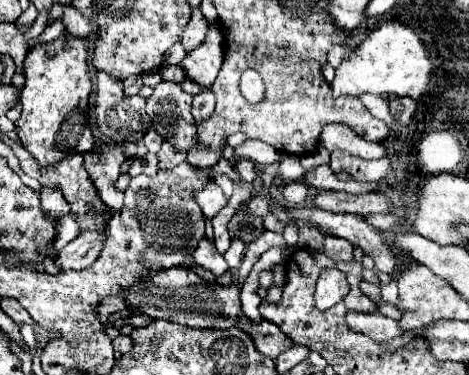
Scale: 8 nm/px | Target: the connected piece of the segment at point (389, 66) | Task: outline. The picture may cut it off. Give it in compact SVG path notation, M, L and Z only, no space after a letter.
M386 22L378 30L366 36L366 40L352 52L350 60L344 60L340 68L336 68L336 78L332 82L334 96L360 96L364 92L368 94L392 94L392 96L410 96L410 98L424 98L428 94L428 84L434 78L432 62L426 44L420 40L420 36L402 22Z

